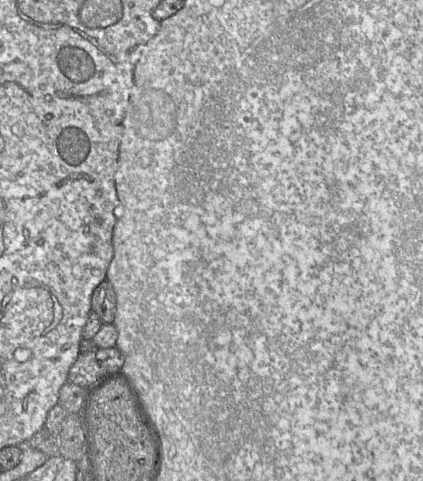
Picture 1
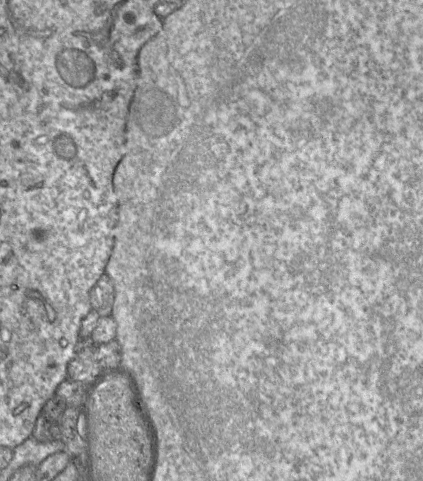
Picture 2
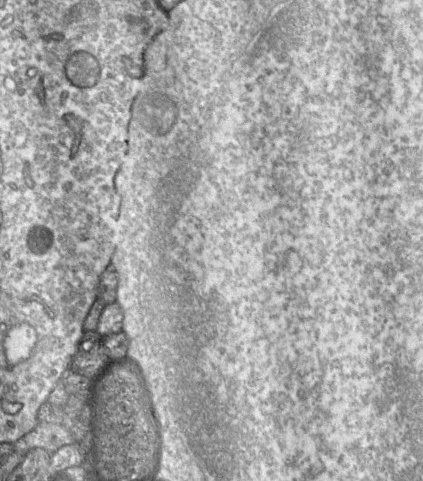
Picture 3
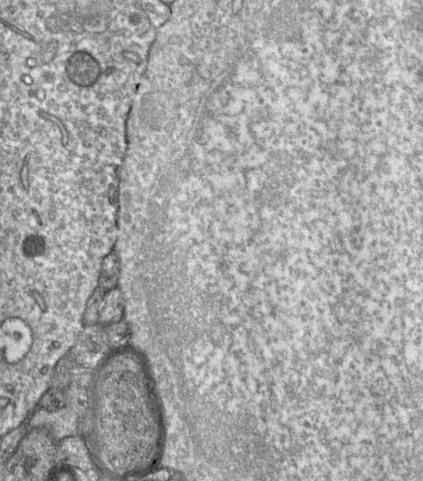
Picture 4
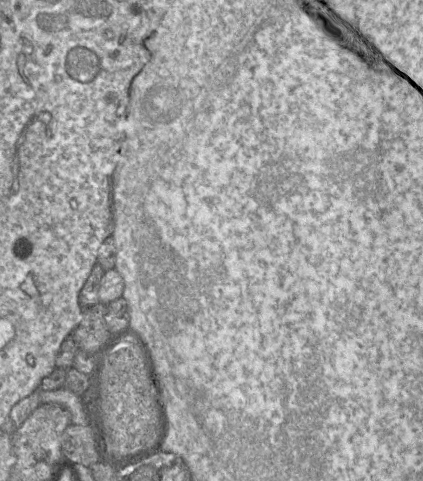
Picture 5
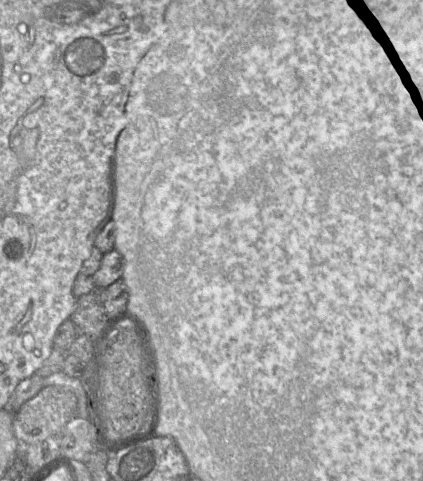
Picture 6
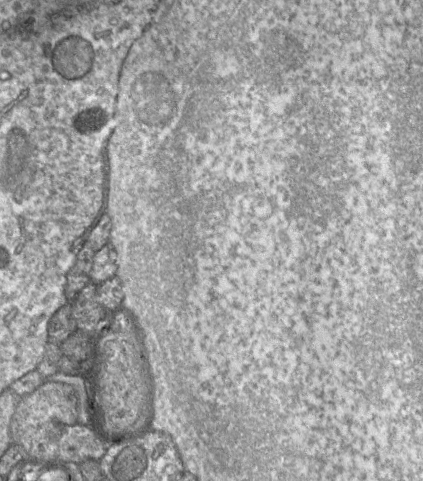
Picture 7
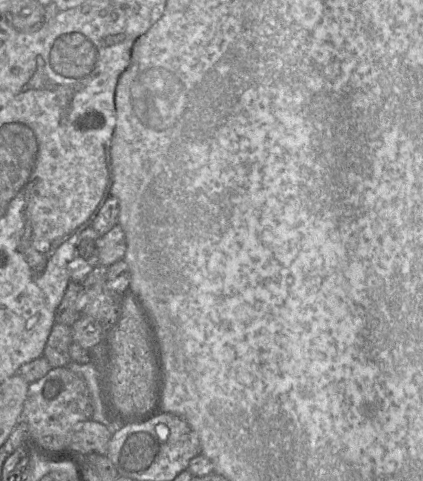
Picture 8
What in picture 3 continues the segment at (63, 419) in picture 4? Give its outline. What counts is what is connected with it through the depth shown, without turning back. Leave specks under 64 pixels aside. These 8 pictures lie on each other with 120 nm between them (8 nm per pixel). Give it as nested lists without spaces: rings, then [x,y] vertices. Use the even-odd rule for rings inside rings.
[[[39,422],[36,427],[13,444],[20,455],[26,455],[34,448],[42,448],[53,454],[65,445],[75,443],[74,438],[62,424]]]

